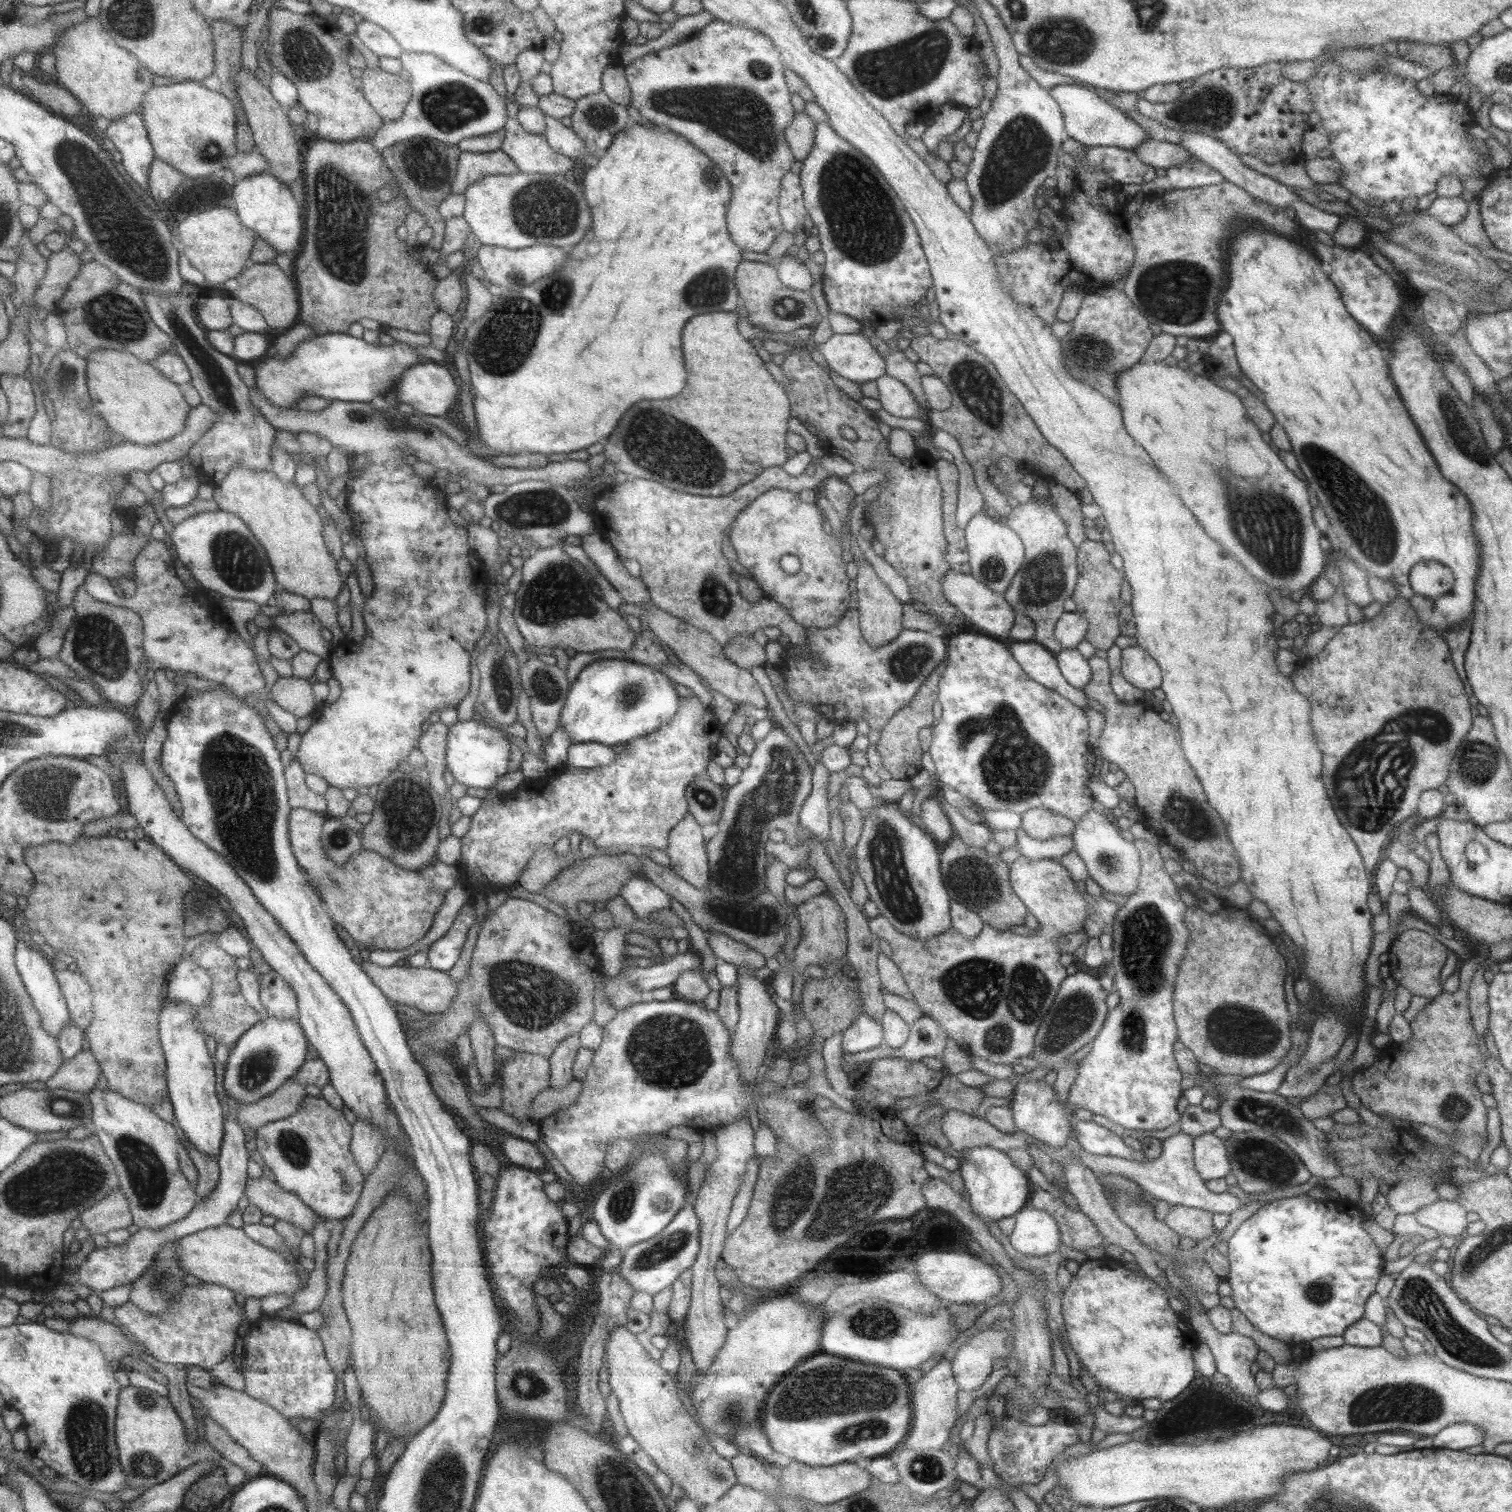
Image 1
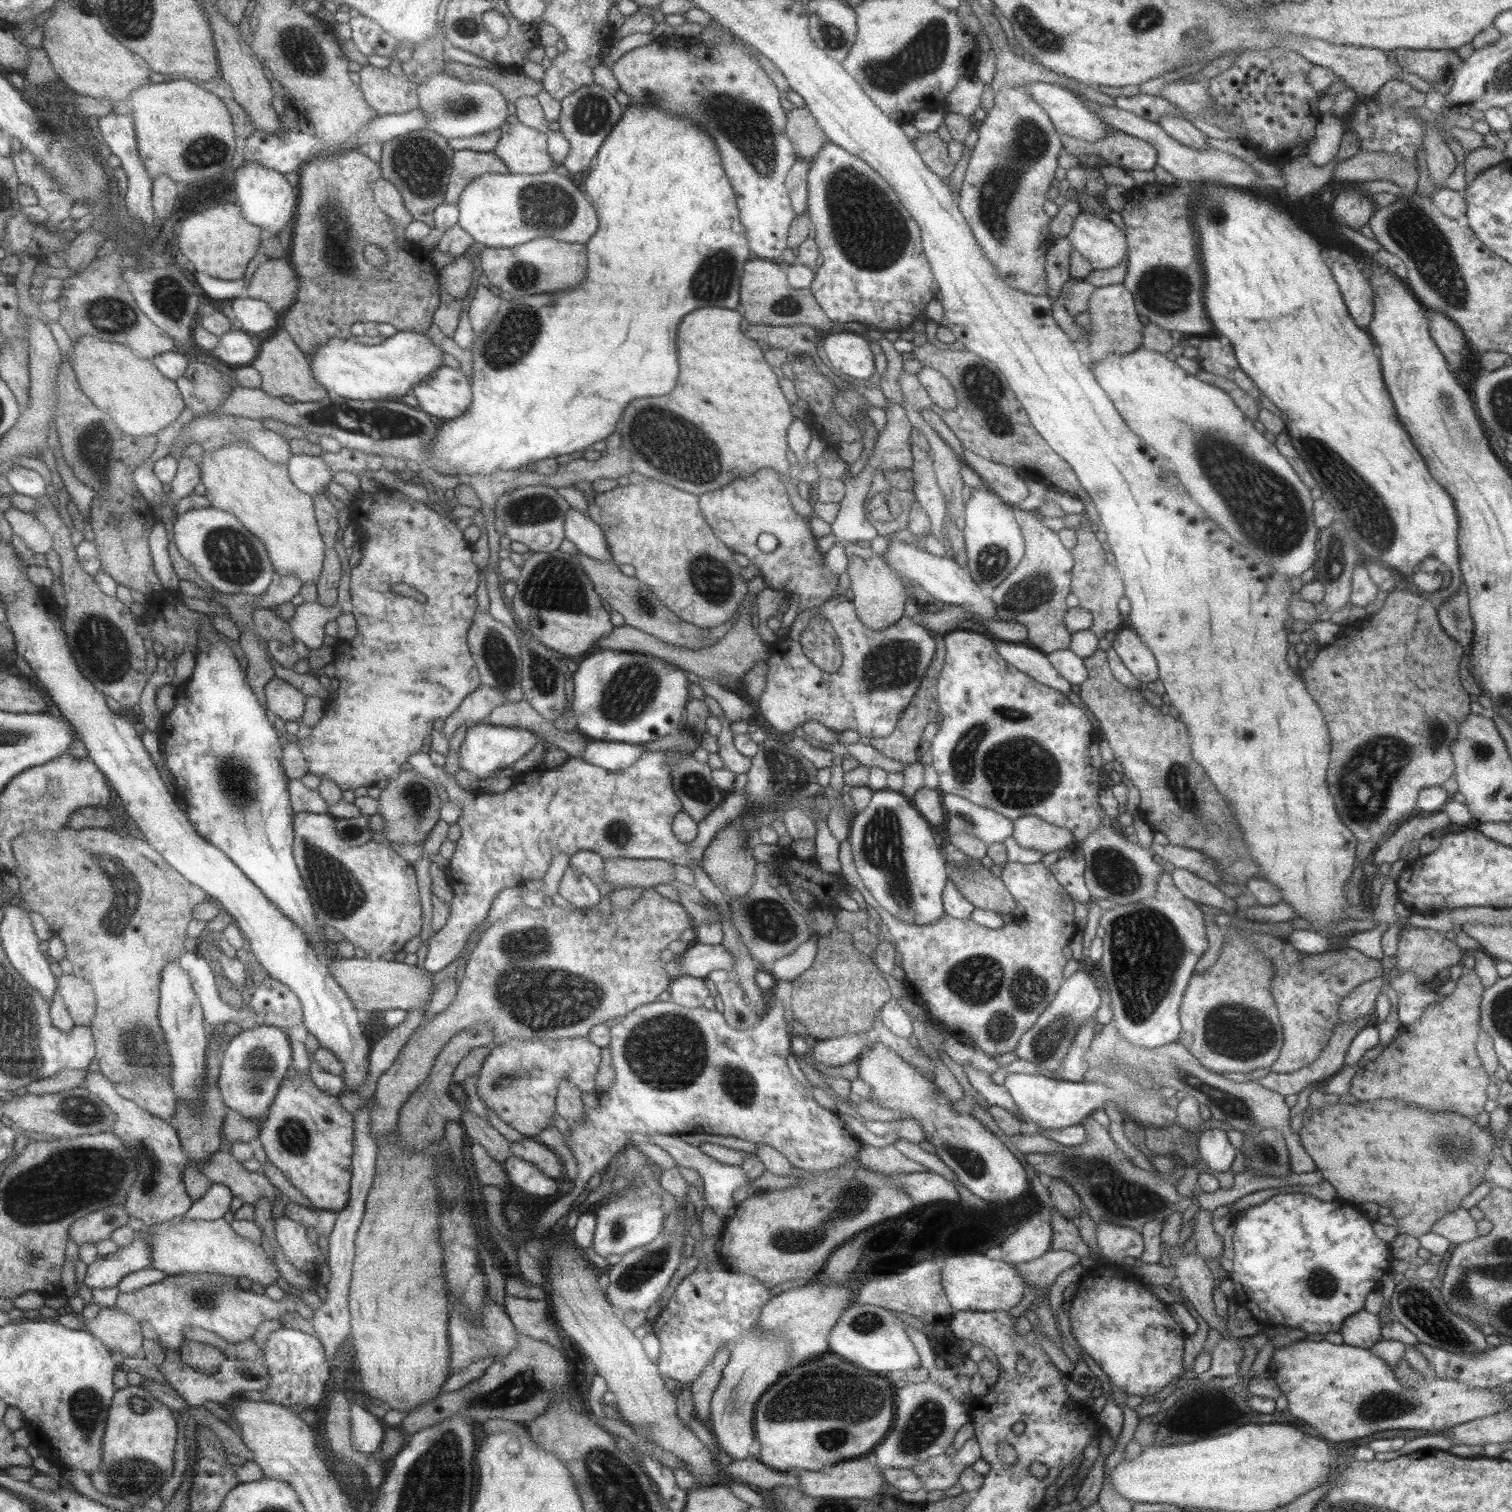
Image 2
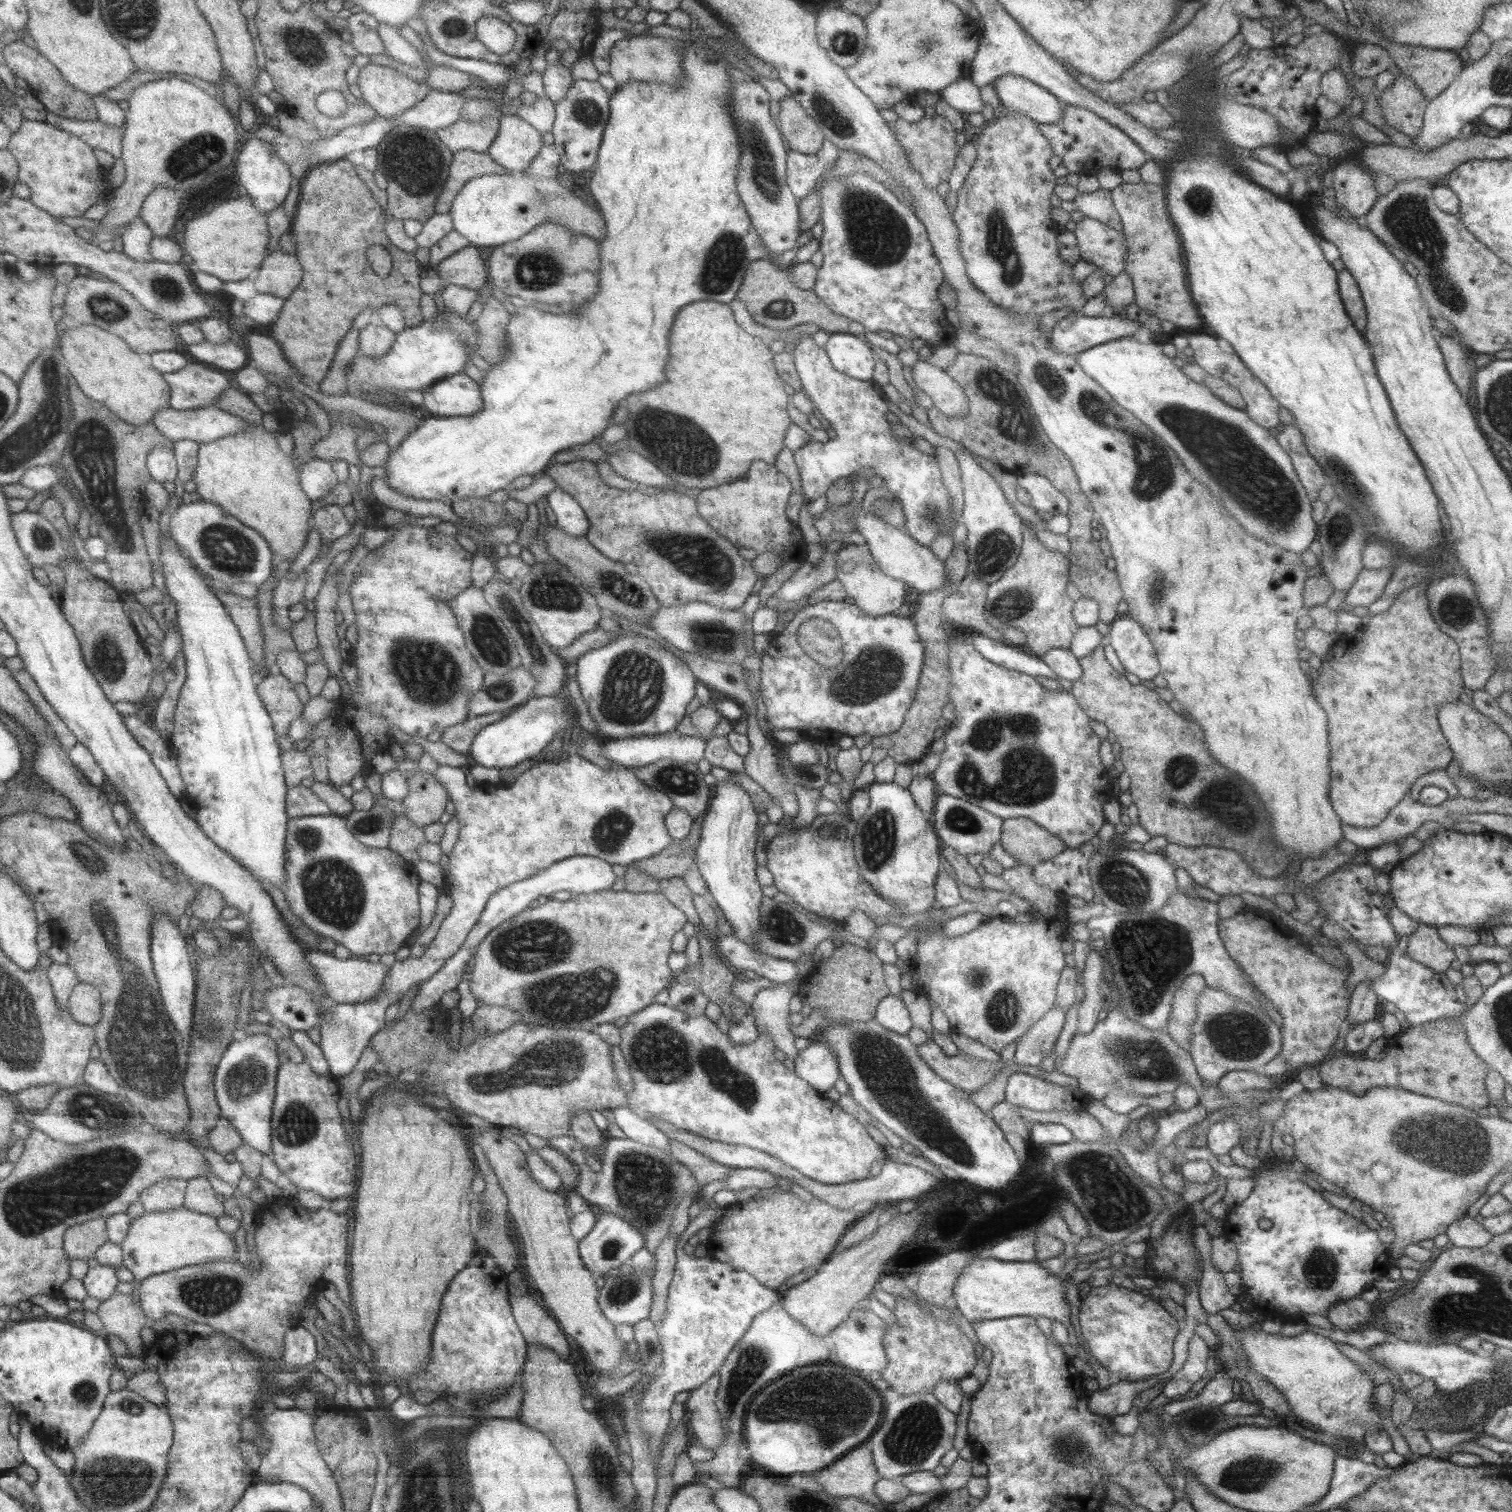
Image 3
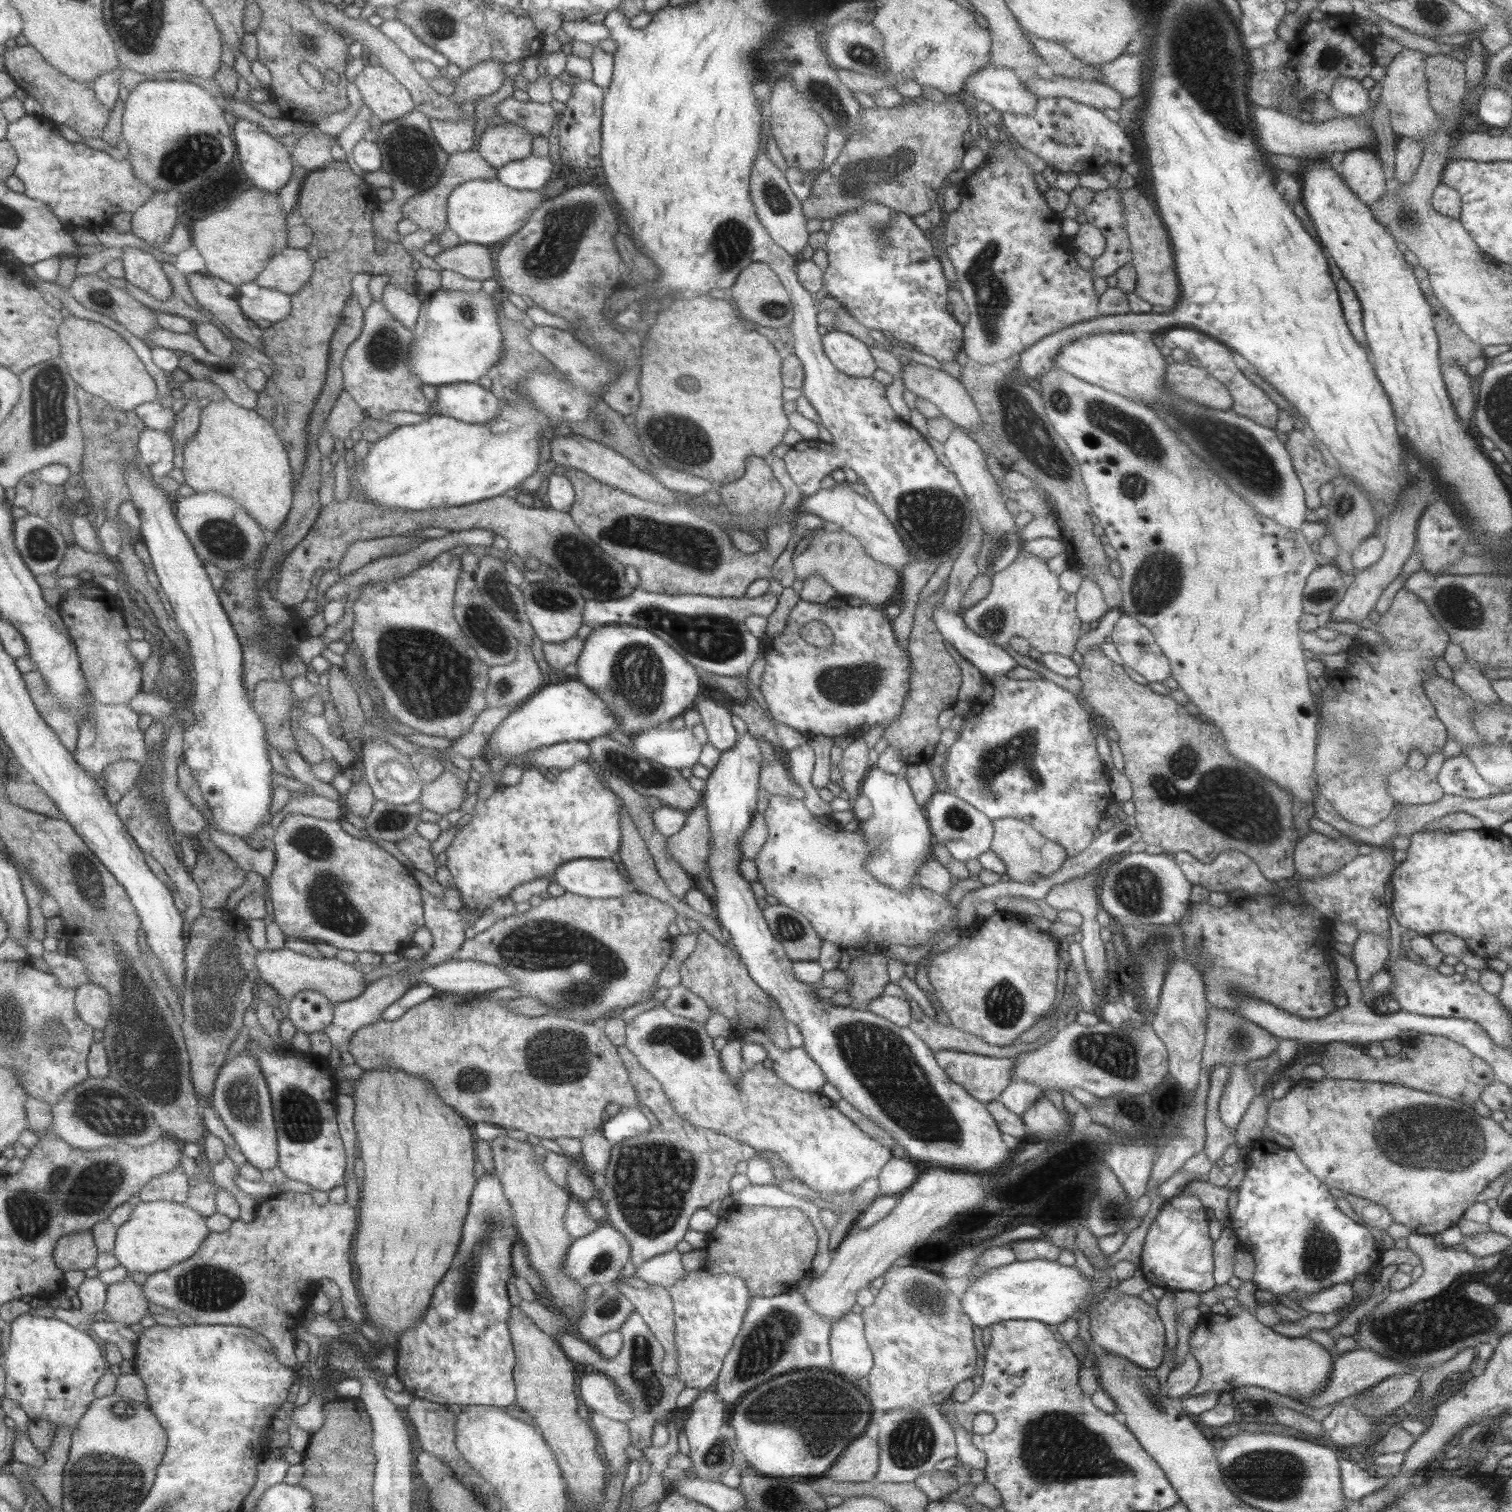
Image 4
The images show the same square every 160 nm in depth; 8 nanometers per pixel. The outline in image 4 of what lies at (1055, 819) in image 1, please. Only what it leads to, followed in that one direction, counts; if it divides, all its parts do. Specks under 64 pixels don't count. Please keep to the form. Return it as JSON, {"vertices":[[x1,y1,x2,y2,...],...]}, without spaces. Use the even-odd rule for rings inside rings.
{"vertices":[[1000,818,991,821,993,834,990,850,1007,868,1006,875,1017,883,1033,883,1041,877,1055,874,1066,858,1065,850,1056,842,1041,836,1030,824,1015,818]]}

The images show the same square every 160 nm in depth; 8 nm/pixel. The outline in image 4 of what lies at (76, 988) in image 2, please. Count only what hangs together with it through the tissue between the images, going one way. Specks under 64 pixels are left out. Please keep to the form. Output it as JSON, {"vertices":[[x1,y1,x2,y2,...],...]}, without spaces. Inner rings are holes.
{"vertices":[[90,983,79,987,77,990,76,1007,79,1014,87,1024,104,1031,113,1014,111,993,103,986]]}

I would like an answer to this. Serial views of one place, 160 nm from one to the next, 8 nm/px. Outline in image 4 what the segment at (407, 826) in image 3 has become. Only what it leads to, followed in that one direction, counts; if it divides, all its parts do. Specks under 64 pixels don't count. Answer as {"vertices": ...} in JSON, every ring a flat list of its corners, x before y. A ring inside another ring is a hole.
{"vertices":[[414,830,413,834,404,836,401,840,395,842,395,846,401,854,413,866,413,869,421,871,429,878,435,878,437,864,434,863,433,856,430,852,430,843]]}

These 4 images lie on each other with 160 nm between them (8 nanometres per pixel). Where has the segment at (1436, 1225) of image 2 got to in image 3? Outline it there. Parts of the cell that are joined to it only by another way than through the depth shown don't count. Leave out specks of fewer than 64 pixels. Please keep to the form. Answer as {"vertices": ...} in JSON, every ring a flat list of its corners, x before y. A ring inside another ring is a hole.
{"vertices":[[1467,1214,1452,1222,1445,1233,1454,1248,1461,1249,1483,1248,1494,1237]]}

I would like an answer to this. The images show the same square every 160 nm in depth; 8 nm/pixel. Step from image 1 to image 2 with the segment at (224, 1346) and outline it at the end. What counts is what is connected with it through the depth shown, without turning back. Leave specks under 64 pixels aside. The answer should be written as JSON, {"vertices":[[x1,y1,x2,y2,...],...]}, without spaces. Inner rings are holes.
{"vertices":[[219,1273,169,1275,156,1283,128,1293,121,1293,115,1307,134,1316,139,1321,139,1324,142,1320,148,1321,147,1323,155,1330,155,1334,159,1336,161,1347,163,1349,167,1348,167,1350,168,1348,173,1348,173,1350,178,1351,187,1340,183,1334,185,1327,190,1327,194,1330,201,1328,212,1331,228,1344,235,1344,235,1340,245,1341,245,1338,252,1338,257,1324,261,1324,265,1320,279,1320,286,1312,296,1312,294,1302,291,1299,271,1300,263,1293,253,1293,249,1287,247,1290,239,1288,235,1279,235,1277,220,1275]]}

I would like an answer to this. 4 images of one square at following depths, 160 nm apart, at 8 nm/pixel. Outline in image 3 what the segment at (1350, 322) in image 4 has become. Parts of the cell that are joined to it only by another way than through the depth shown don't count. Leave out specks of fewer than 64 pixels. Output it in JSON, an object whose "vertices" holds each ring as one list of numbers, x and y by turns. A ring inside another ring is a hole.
{"vertices":[[1343,269,1336,274,1336,281,1345,312,1353,326,1362,333,1366,327,1366,312,1355,279,1348,270]]}

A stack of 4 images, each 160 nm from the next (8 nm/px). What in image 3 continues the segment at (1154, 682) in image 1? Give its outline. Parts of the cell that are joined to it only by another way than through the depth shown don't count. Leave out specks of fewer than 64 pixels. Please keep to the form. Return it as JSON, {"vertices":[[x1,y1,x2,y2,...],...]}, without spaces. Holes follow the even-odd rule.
{"vertices":[[1118,616,1110,622,1106,637,1124,670,1141,681,1151,680,1160,673,1151,641,1136,620,1129,616]]}

